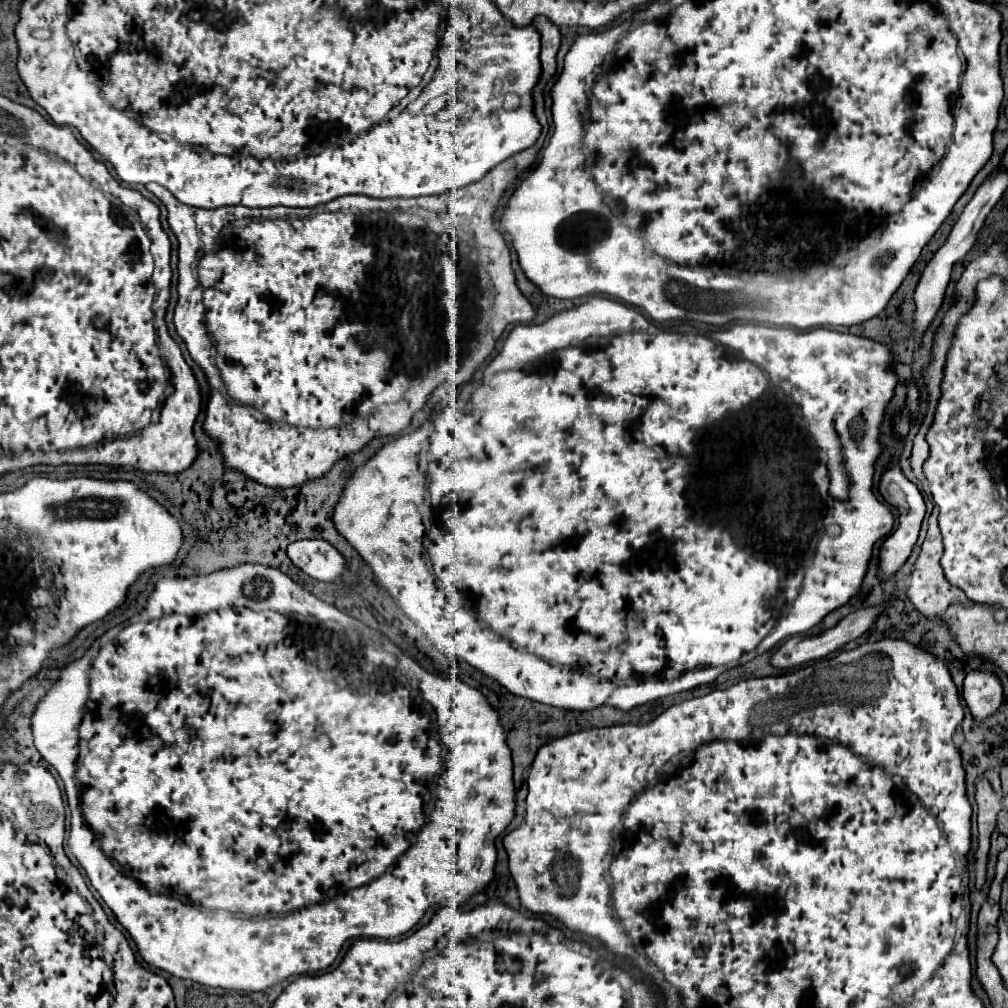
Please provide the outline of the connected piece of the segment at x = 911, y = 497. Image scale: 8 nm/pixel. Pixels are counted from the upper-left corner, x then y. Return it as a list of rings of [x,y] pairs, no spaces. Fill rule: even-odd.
[[[899,466],[889,468],[889,470],[881,476],[879,492],[883,494],[883,498],[885,498],[891,506],[895,506],[895,508],[899,510],[899,528],[897,528],[897,530],[883,542],[883,546],[881,546],[879,576],[881,576],[881,578],[891,578],[891,576],[903,566],[903,562],[909,558],[909,554],[911,554],[911,550],[913,550],[913,544],[917,542],[919,528],[921,528],[921,522],[923,522],[923,516],[925,516],[925,502],[923,502],[923,496],[919,494],[917,486],[903,476],[903,472],[901,472]]]

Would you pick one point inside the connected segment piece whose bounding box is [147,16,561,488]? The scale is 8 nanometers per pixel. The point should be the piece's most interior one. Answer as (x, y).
(299, 309)

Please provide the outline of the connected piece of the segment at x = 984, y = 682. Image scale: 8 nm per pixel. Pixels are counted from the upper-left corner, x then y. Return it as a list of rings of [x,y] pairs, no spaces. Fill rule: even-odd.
[[[971,670],[965,676],[963,698],[975,720],[989,718],[1003,700],[1003,686],[993,672]]]

